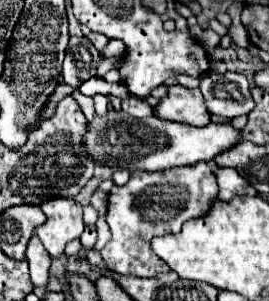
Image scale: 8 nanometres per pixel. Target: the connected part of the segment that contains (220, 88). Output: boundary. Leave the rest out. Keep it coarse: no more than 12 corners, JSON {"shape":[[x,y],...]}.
{"shape":[[206,73],[200,91],[214,115],[252,111],[242,73]]}

